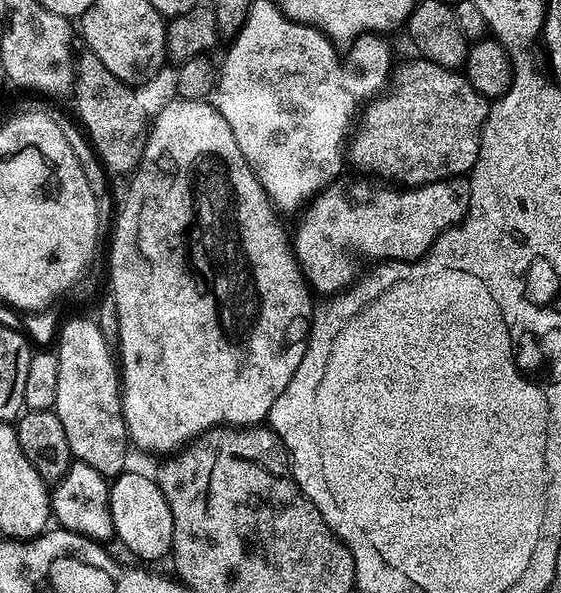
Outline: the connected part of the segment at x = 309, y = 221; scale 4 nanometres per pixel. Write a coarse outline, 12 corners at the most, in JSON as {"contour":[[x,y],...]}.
{"contour":[[463,177],[310,200],[293,231],[316,292],[352,282],[351,254],[420,259],[467,216]]}

